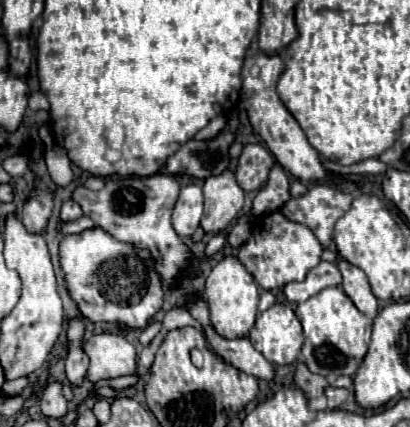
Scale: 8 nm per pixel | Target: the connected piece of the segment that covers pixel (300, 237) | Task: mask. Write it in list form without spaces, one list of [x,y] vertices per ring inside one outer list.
[[[281,212],[265,214],[251,226],[251,238],[239,248],[237,258],[253,274],[255,282],[265,290],[279,290],[289,282],[303,280],[309,270],[321,262],[321,244],[315,234],[297,222],[287,220]]]

